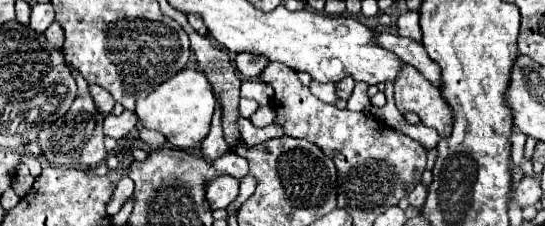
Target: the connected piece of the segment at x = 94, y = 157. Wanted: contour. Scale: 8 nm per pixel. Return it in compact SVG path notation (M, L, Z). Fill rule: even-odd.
M72 69L72 75L78 83L78 97L72 103L70 111L56 123L52 123L50 127L44 127L38 133L38 143L42 149L42 155L54 163L54 165L68 165L68 167L94 167L100 165L106 159L106 149L104 149L104 133L102 133L102 121L104 115L96 109L90 91L88 91L88 83L86 79Z

